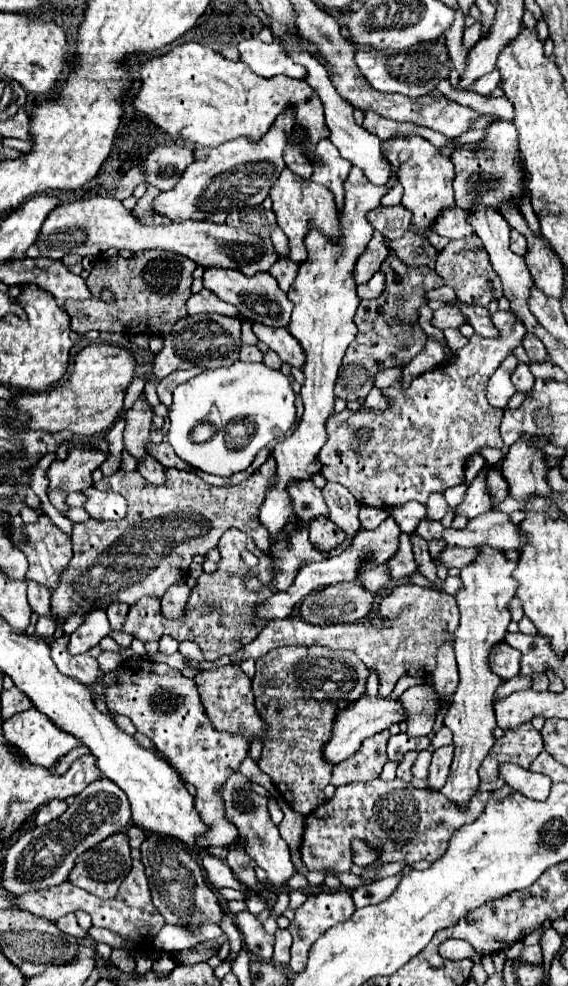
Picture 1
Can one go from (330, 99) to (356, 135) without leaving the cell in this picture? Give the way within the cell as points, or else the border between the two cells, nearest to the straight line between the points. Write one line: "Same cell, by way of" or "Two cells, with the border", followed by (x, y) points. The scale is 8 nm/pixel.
Same cell, by way of (340, 117)

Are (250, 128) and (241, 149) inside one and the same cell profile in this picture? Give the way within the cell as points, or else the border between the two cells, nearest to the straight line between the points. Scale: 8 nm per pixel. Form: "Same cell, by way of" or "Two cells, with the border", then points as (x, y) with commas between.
Two cells, with the border (235, 139), (244, 137), (244, 139), (249, 139), (253, 142), (260, 140), (270, 131), (274, 121), (286, 111)

